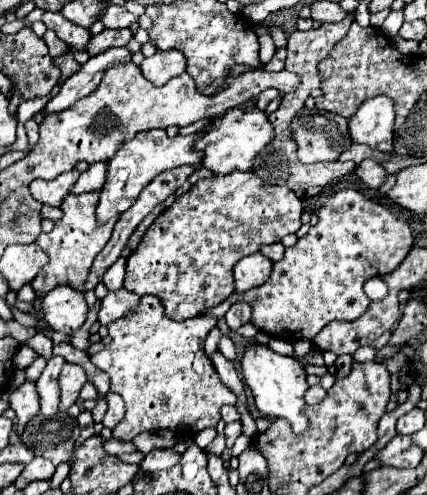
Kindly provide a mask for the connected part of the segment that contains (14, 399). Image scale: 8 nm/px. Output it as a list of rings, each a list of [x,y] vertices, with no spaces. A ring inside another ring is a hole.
[[[24,383],[16,391],[10,391],[8,403],[18,417],[18,424],[13,426],[13,431],[21,437],[28,421],[38,413],[38,395],[34,393],[34,383]]]

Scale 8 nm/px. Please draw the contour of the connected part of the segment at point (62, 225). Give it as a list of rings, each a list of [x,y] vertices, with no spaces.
[[[98,191],[94,193],[82,193],[82,195],[66,195],[60,209],[64,215],[54,223],[54,229],[50,233],[40,233],[36,243],[48,253],[50,261],[48,265],[32,279],[32,287],[36,293],[48,293],[56,285],[70,285],[76,291],[82,289],[88,277],[88,269],[94,261],[94,257],[104,249],[108,243],[112,229],[114,229],[114,219],[110,219],[106,225],[98,227],[96,225],[96,205],[98,205]]]

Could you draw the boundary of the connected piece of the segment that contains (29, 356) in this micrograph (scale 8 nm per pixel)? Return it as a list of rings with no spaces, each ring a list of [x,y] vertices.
[[[20,347],[18,349],[18,353],[14,355],[14,365],[16,365],[16,369],[26,369],[34,359],[38,357],[38,353],[34,351],[34,349],[30,349],[30,347]]]

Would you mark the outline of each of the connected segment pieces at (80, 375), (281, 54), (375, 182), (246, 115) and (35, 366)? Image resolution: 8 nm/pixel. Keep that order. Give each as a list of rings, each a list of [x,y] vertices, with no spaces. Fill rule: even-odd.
[[[64,363],[62,375],[60,375],[60,387],[62,387],[62,397],[60,397],[62,399],[62,409],[60,411],[66,411],[70,405],[76,403],[84,383],[86,383],[84,369],[80,365]]]
[[[277,49],[274,56],[263,68],[268,71],[279,72],[284,68],[285,60],[286,60],[286,49]]]
[[[364,159],[364,161],[356,167],[354,173],[356,173],[358,179],[362,179],[370,189],[378,189],[378,187],[384,183],[384,179],[386,179],[386,171],[382,169],[382,165],[376,163],[376,161],[372,161],[372,159]]]
[[[232,109],[224,117],[212,119],[206,127],[200,129],[204,135],[194,141],[194,149],[204,151],[202,167],[214,171],[216,175],[228,175],[232,171],[250,171],[252,159],[262,151],[272,139],[272,125],[266,113],[258,109]]]
[[[38,357],[38,359],[24,371],[26,381],[36,381],[36,379],[40,377],[40,373],[44,371],[44,367],[46,367],[46,359],[44,359],[44,357]]]

